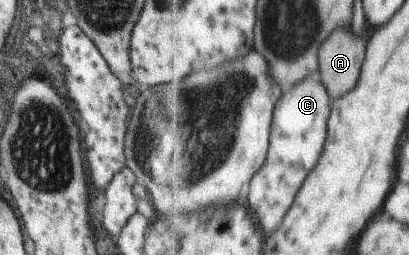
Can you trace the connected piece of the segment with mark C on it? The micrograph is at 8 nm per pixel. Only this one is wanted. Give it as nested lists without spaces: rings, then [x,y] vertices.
[[[319,73],[284,89],[283,98],[276,108],[273,120],[267,163],[250,182],[247,200],[247,205],[253,209],[259,226],[263,226],[263,230],[269,234],[279,230],[283,218],[297,200],[297,192],[301,192],[307,174],[319,162],[327,140],[327,122],[331,116],[332,102],[331,94],[322,84]]]

